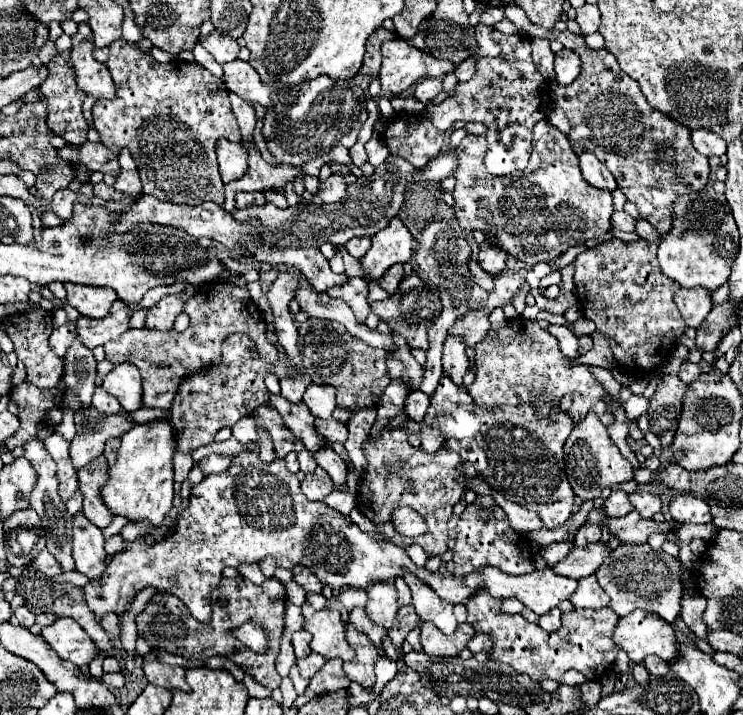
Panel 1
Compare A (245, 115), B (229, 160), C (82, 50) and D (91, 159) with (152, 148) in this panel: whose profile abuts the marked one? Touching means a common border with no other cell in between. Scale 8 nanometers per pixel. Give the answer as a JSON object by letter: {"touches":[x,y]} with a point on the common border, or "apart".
{"A":{"touches":[235,117]},"B":{"touches":[217,158]},"C":{"touches":[112,82]},"D":{"touches":[109,148]}}

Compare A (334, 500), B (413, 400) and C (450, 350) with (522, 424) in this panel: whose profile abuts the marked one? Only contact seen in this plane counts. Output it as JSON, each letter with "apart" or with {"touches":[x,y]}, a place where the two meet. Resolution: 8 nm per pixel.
{"A":"apart","B":{"touches":[428,407]},"C":{"touches":[452,381]}}

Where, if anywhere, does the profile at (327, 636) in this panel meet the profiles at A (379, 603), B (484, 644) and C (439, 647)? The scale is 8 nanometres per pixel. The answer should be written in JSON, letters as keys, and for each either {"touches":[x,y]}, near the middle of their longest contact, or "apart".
{"A":"apart","B":"apart","C":"apart"}

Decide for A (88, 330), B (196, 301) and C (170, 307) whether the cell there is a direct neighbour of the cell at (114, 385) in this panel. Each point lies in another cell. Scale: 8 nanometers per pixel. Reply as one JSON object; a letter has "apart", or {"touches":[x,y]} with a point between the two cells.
{"A":"apart","B":{"touches":[140,376]},"C":"apart"}

